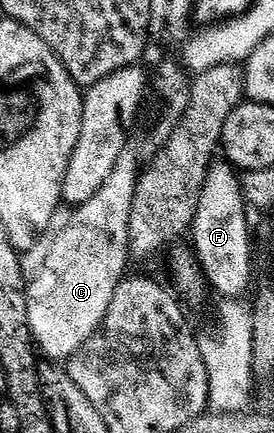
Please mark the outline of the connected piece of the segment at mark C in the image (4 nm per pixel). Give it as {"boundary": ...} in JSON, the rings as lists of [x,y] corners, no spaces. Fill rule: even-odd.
{"boundary":[[[126,152],[119,156],[111,176],[87,200],[83,205],[76,207],[73,223],[65,226],[53,238],[37,275],[32,275],[25,291],[27,300],[27,320],[29,331],[33,333],[36,349],[42,355],[46,354],[48,361],[53,364],[61,364],[71,357],[91,336],[101,328],[101,321],[107,316],[107,308],[115,296],[115,288],[122,278],[126,277],[125,261],[130,261],[129,253],[129,205],[133,203],[133,197],[137,191],[137,179],[139,177],[138,155]]]}

